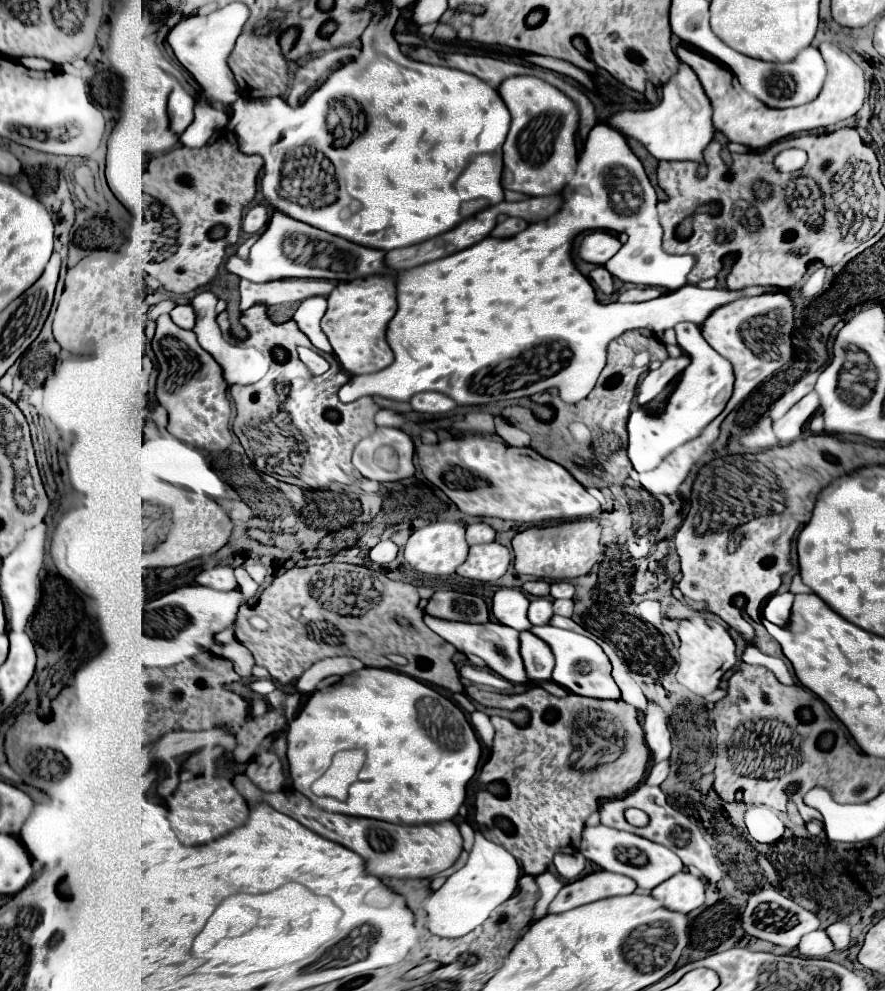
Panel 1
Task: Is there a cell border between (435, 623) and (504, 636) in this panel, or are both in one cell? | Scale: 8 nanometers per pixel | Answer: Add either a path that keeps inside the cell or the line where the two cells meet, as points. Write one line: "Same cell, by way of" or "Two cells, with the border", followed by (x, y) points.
Same cell, by way of (487, 629), (503, 634)

